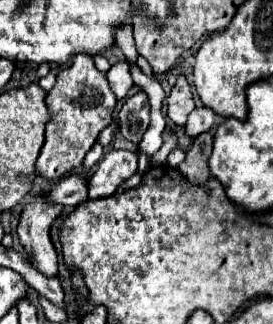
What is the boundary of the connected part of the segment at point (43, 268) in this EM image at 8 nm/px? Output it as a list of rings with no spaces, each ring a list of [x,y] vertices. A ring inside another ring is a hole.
[[[39,197],[25,205],[17,227],[19,241],[31,255],[33,267],[37,267],[37,271],[45,277],[57,277],[59,271],[59,257],[51,241],[51,225],[59,217],[61,209],[61,205]]]

